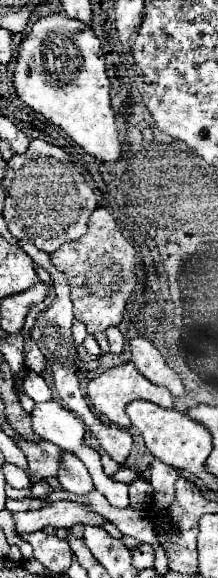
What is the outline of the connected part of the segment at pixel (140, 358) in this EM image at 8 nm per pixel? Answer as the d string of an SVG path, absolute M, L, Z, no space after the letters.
M130 339L132 347L132 363L136 369L152 383L170 389L174 397L184 393L184 383L174 369L170 369L162 357L162 353L148 339Z

